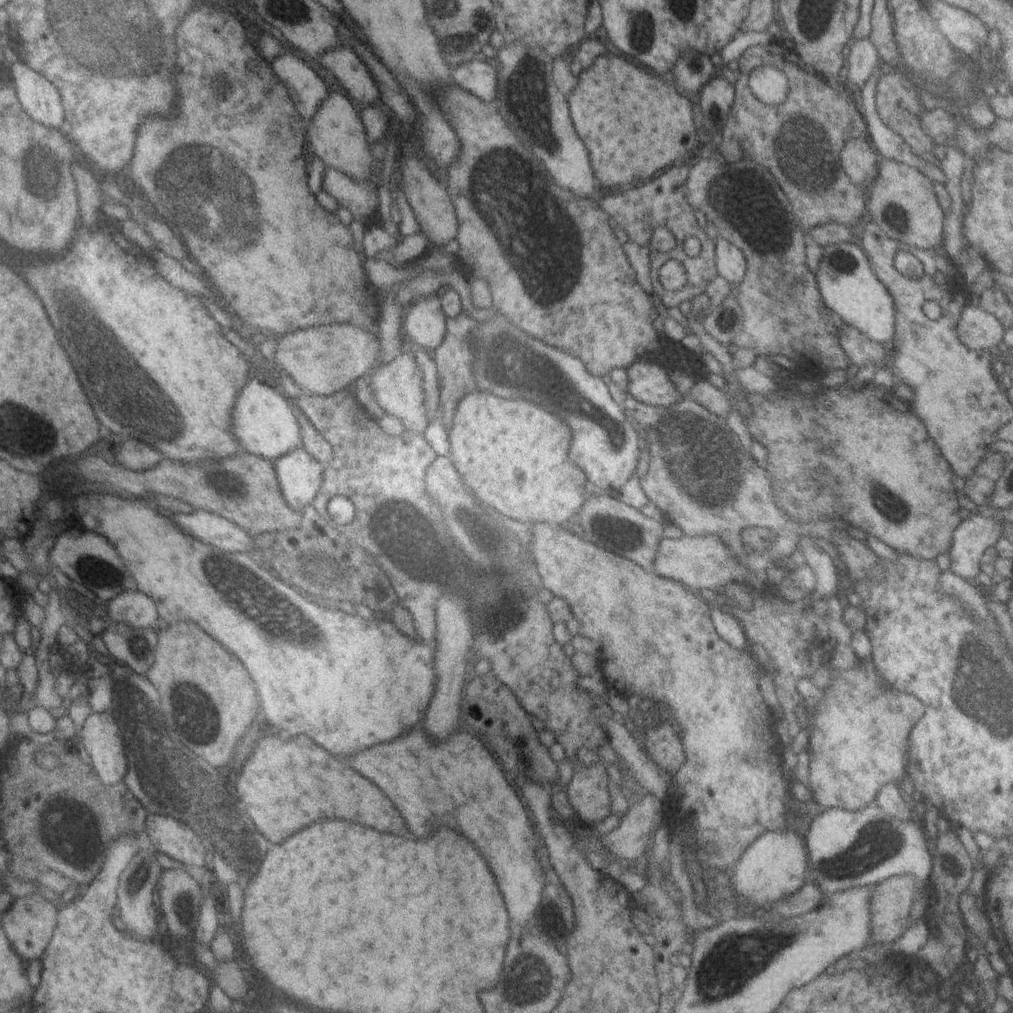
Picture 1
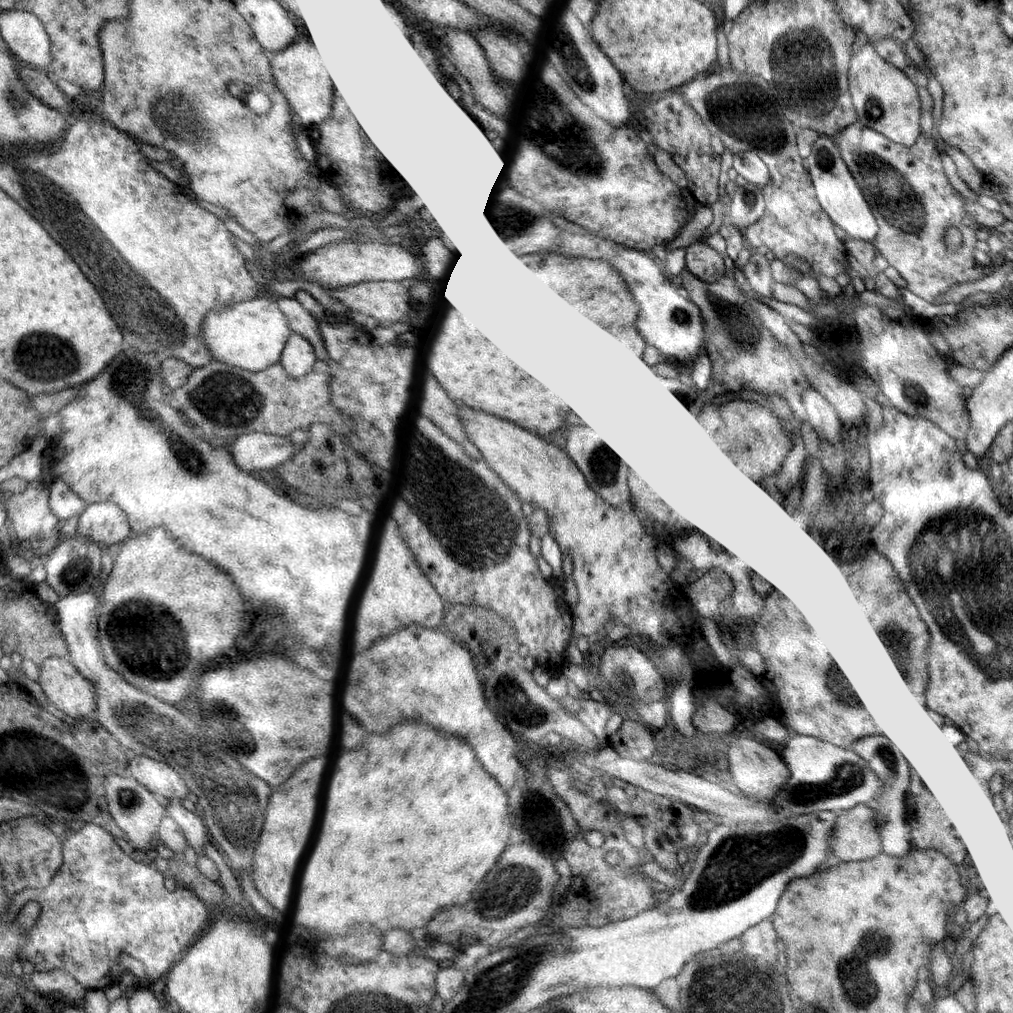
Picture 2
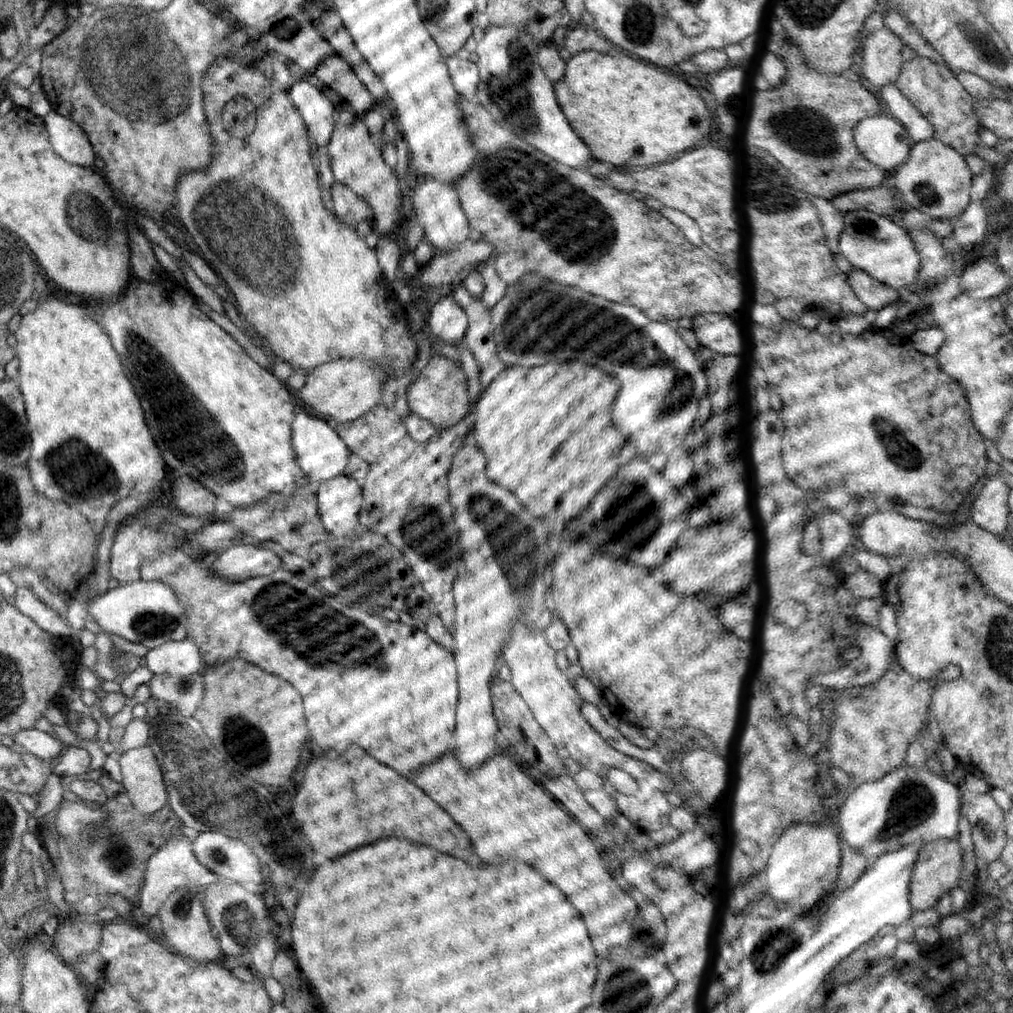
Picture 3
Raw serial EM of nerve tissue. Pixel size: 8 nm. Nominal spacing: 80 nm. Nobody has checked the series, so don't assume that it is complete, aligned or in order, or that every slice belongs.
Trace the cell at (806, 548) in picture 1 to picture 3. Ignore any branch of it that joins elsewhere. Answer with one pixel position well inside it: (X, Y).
(838, 533)

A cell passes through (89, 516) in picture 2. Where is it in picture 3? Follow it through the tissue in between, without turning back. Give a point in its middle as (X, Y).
(178, 657)

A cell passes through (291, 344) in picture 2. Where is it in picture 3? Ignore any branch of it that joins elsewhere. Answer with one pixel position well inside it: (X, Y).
(340, 499)

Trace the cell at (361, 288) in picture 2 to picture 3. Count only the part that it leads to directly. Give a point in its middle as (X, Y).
(438, 391)

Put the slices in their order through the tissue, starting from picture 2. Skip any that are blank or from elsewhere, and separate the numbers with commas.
2, 1, 3

